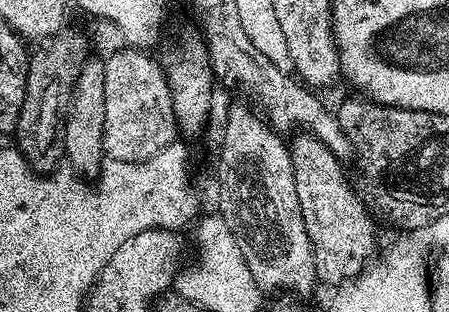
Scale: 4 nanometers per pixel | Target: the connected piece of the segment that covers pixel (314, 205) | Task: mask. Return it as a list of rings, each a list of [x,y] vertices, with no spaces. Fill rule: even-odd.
[[[300,132],[300,144],[291,137],[288,145],[296,180],[296,200],[300,200],[300,216],[304,216],[304,232],[308,232],[318,282],[345,284],[357,278],[375,257],[378,238],[374,235],[374,222],[357,192],[350,187],[342,171],[343,163],[320,139]]]

